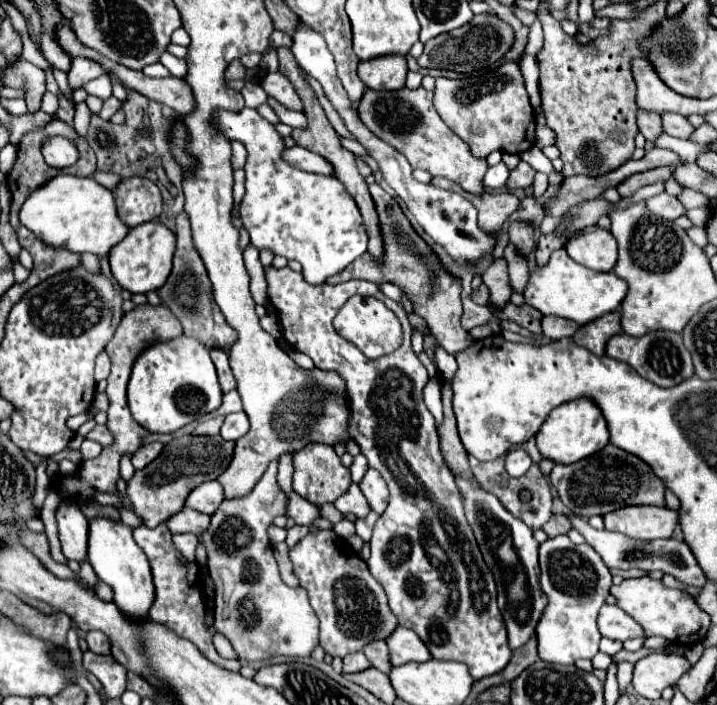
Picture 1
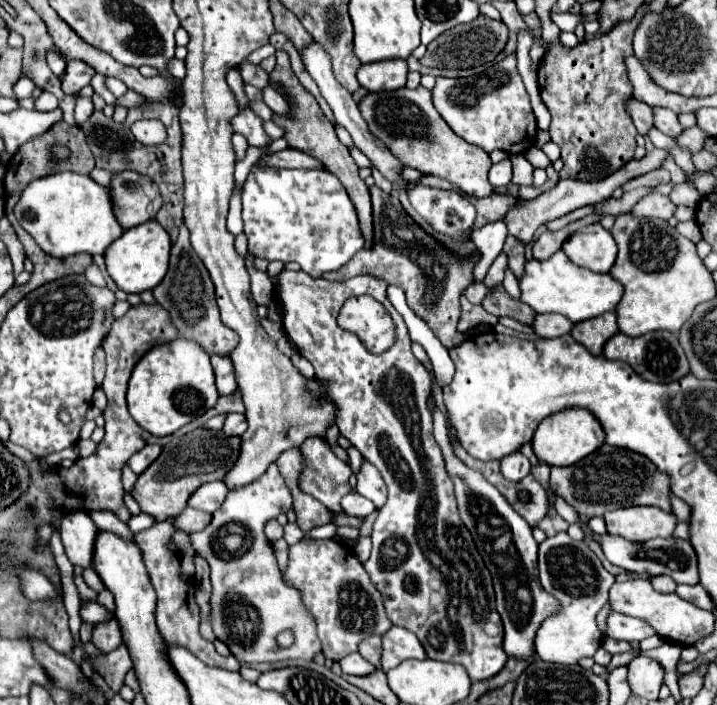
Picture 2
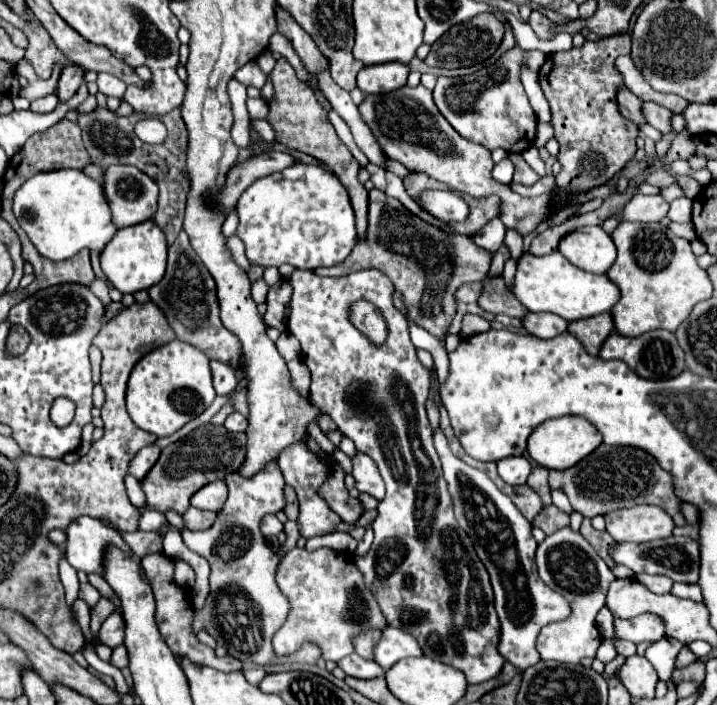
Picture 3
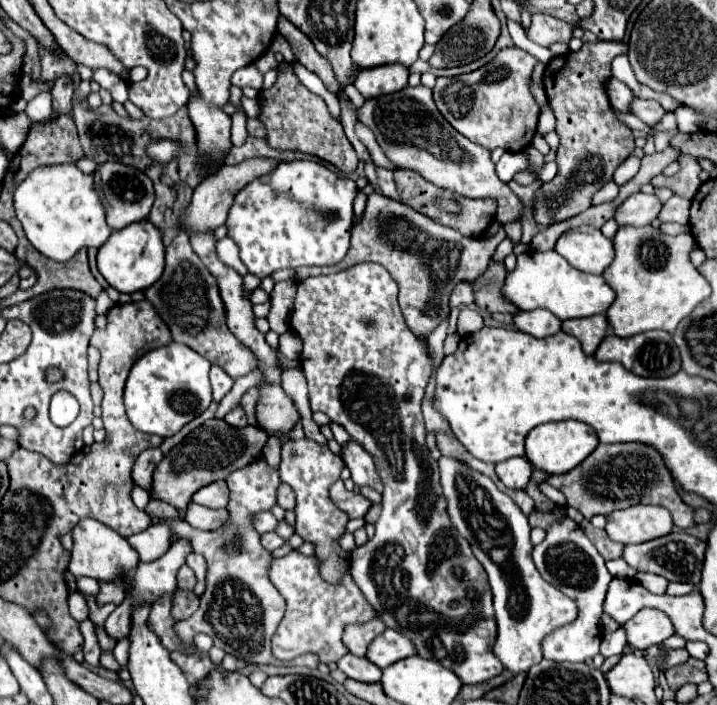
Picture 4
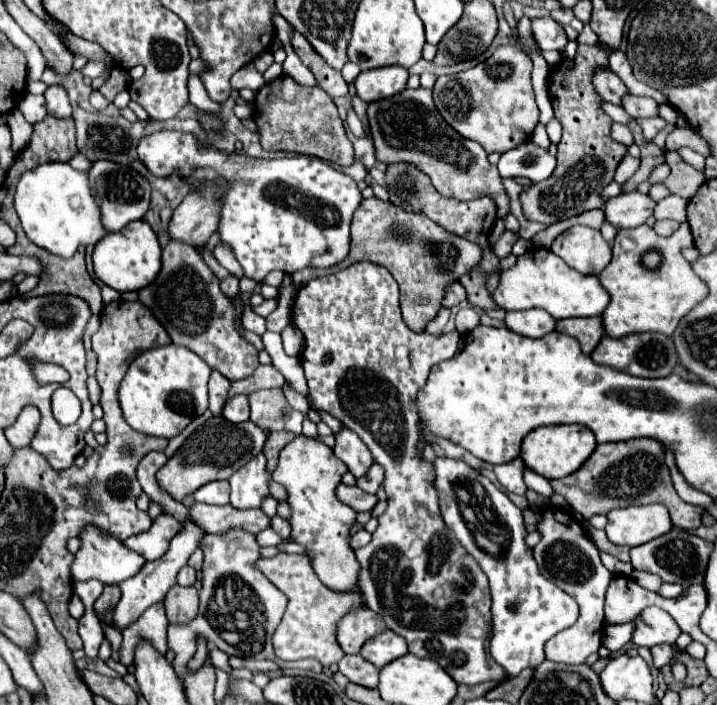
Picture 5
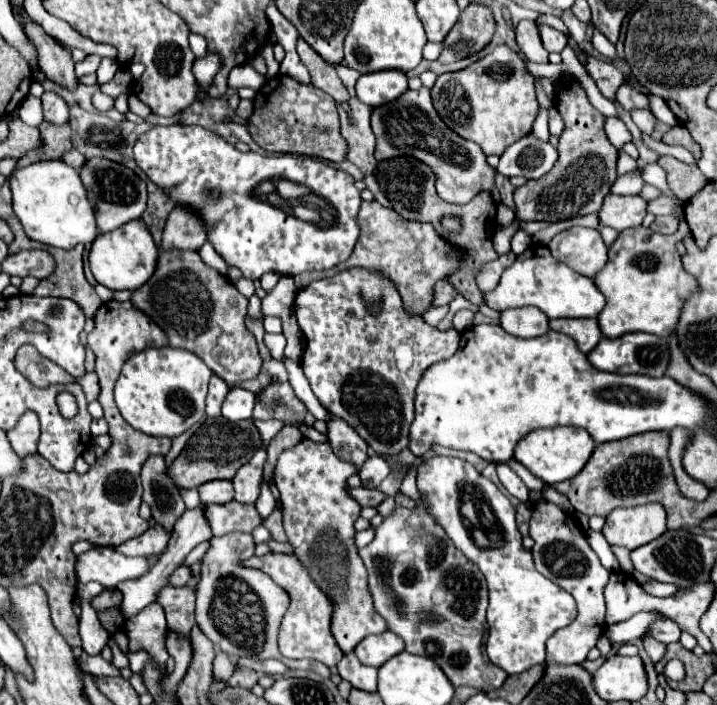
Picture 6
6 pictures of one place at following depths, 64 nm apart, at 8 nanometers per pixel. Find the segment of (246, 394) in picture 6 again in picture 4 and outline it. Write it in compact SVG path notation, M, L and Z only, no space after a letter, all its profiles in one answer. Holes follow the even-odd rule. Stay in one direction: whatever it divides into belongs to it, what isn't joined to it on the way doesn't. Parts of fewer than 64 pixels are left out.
M236 406L236 408L232 408L232 410L224 416L224 420L226 420L228 424L232 424L232 426L244 426L244 424L246 424L246 412L244 412L242 406Z

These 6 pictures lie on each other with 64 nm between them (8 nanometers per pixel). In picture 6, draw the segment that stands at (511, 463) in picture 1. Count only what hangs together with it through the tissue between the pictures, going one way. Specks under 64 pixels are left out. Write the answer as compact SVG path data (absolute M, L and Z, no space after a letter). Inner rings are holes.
M498 464L498 466L496 466L496 472L498 472L498 478L500 478L502 486L504 486L512 496L516 496L516 498L522 500L522 502L528 502L530 490L528 490L526 484L518 478L516 472L512 472L506 464Z

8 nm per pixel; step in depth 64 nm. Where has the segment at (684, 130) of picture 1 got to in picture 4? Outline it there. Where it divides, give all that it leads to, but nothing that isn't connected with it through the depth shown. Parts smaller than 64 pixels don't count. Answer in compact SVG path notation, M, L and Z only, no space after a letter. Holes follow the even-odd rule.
M642 98L632 100L630 110L632 110L634 116L638 116L648 126L654 126L666 114L666 110L656 100L642 100Z

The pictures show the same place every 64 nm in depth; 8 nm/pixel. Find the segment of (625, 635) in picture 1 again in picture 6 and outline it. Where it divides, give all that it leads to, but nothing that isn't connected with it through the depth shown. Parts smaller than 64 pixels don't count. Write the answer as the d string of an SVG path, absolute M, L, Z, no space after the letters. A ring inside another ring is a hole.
M658 620L656 624L652 624L648 634L652 634L662 644L670 644L670 642L680 640L680 628L676 628L676 622L672 622L672 620Z

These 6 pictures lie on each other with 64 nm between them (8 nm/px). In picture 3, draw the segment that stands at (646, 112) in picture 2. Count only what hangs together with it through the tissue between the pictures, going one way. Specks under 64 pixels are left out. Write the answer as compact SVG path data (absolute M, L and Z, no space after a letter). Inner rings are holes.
M620 86L618 92L616 92L616 100L618 100L618 110L620 110L622 116L626 116L628 120L632 120L634 124L642 124L642 122L646 122L644 116L642 116L642 112L640 112L640 104L642 104L642 100L640 100L638 96L634 96L628 88Z

